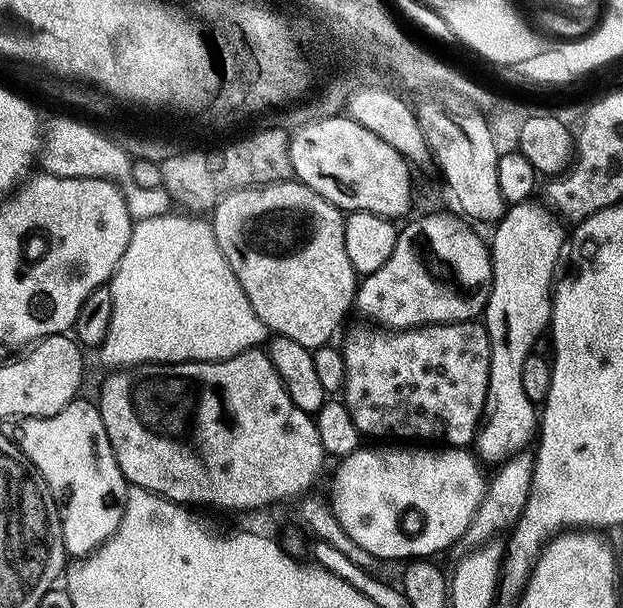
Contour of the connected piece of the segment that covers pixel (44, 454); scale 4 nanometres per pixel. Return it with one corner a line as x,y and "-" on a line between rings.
78,397
60,413
47,418
31,418
21,425
22,437
18,439
23,456
38,469
46,484
52,488
52,497
60,504
60,537
64,540
64,549
73,553
76,559
83,559
100,548
120,525
124,514
126,482
122,471
112,456
112,444
106,435
106,427
100,418
99,408
92,402

